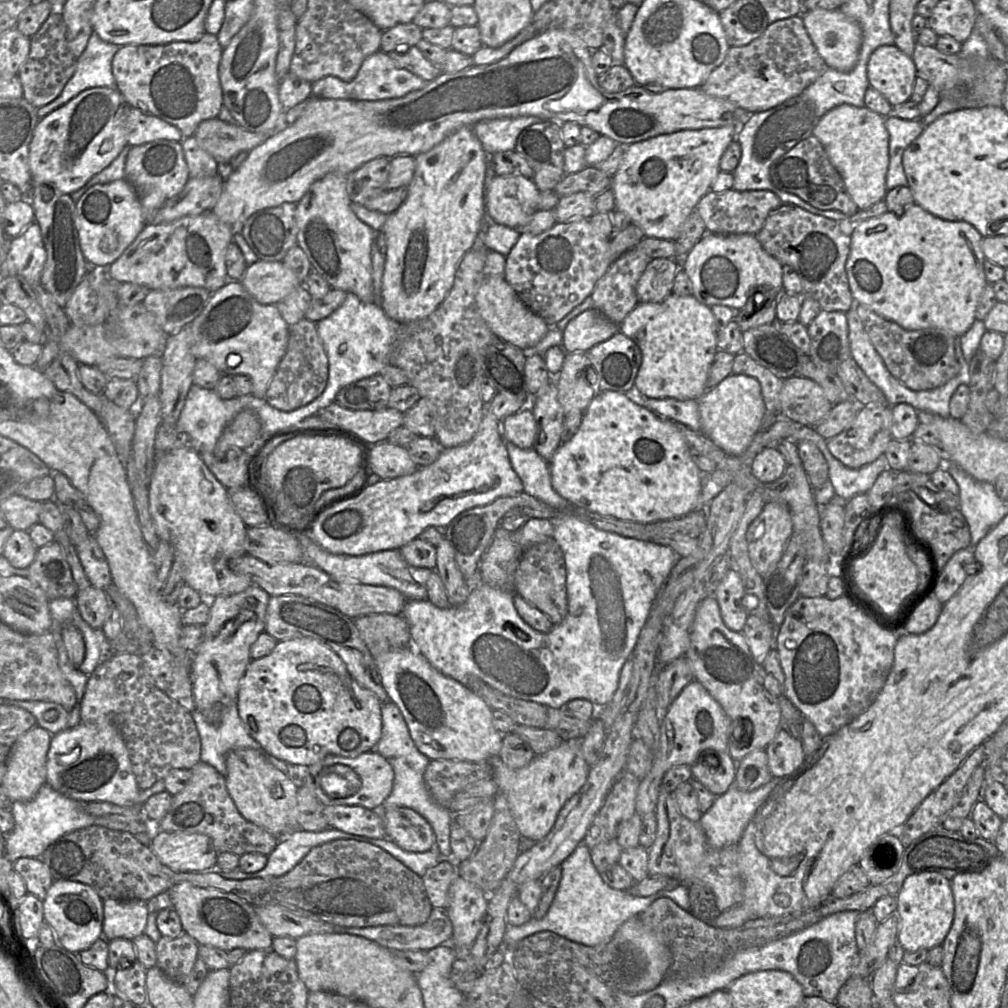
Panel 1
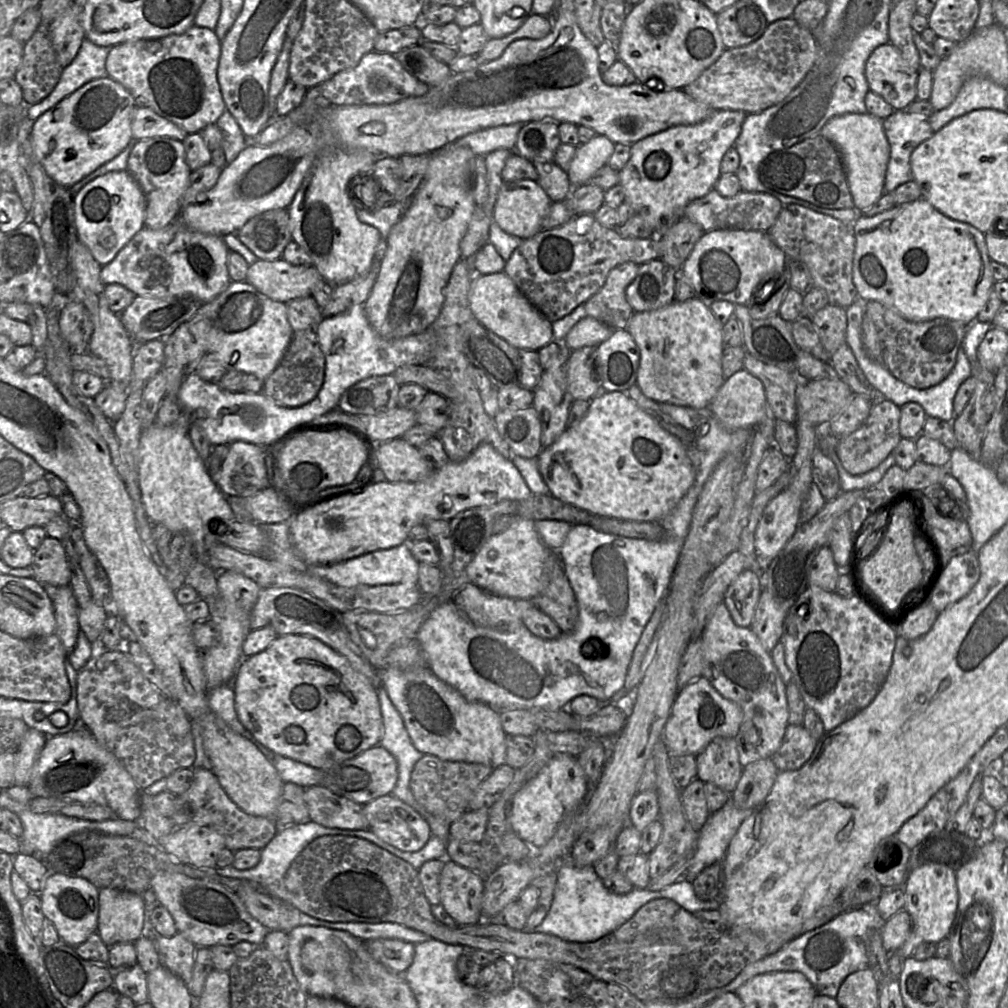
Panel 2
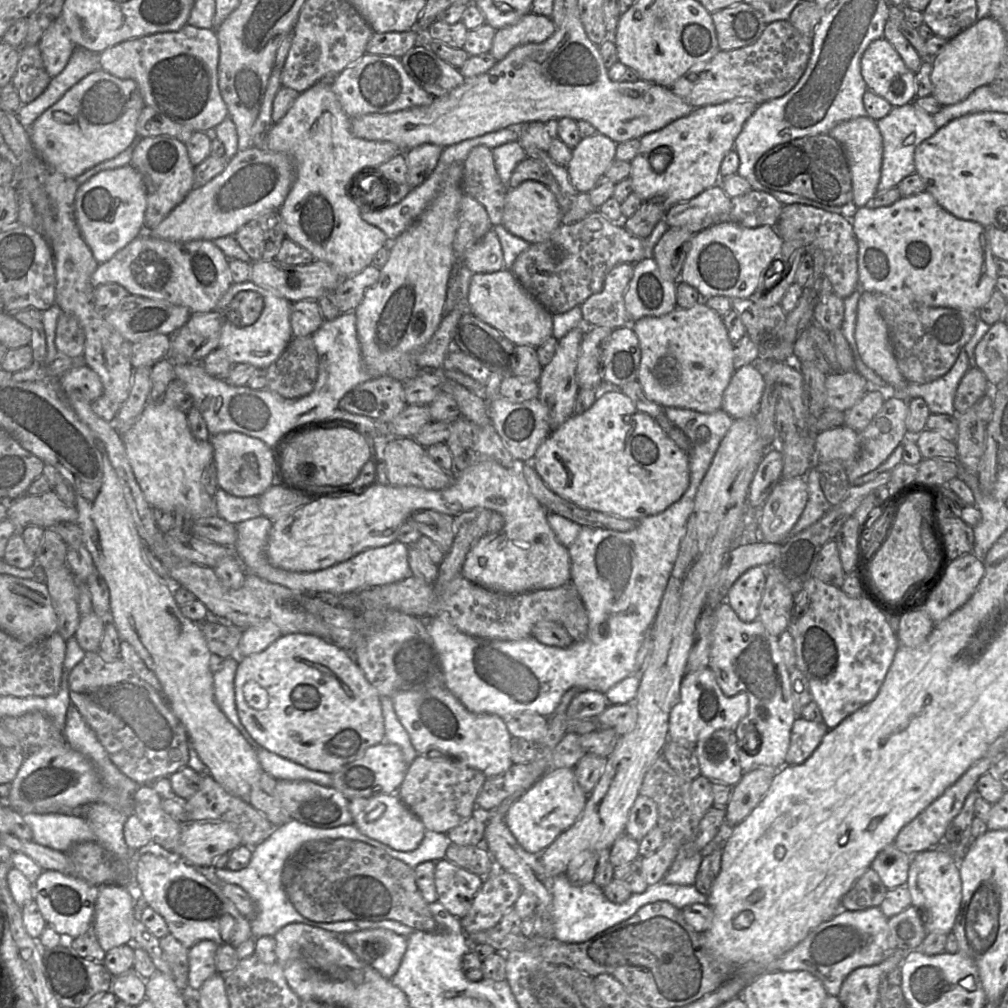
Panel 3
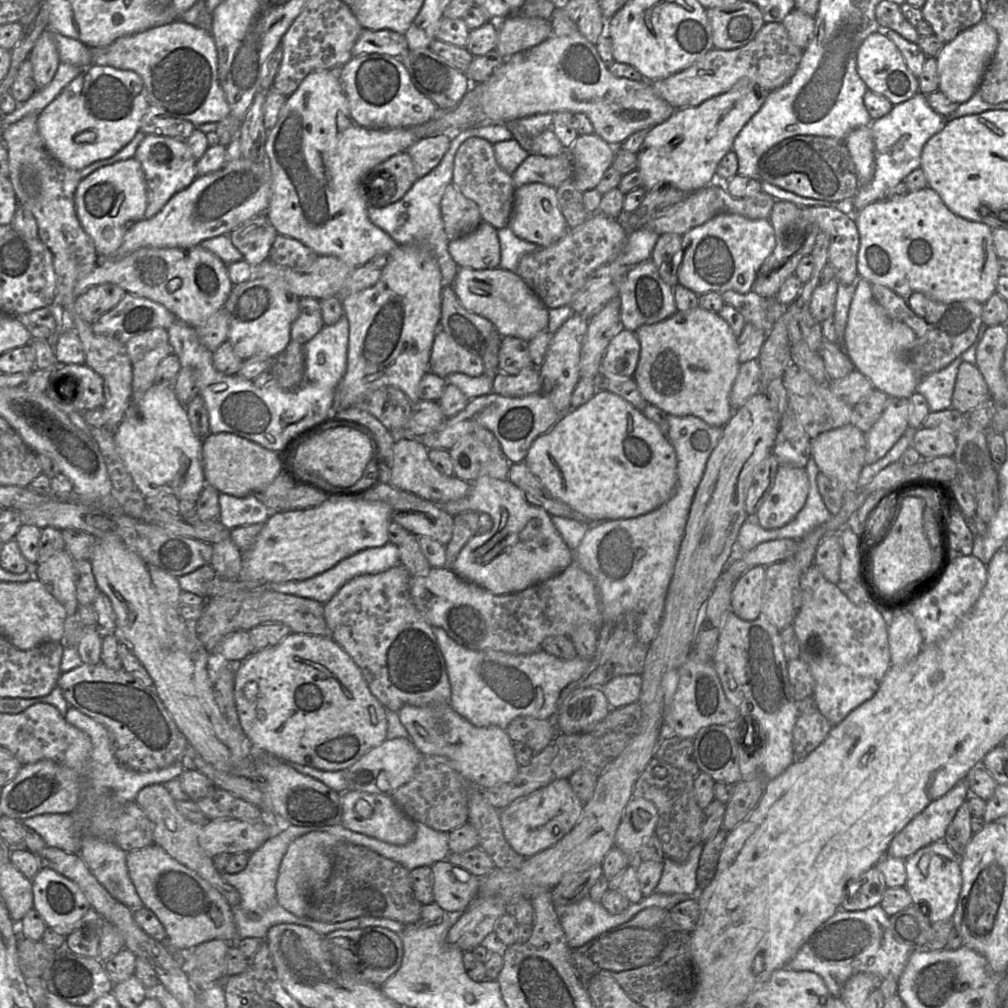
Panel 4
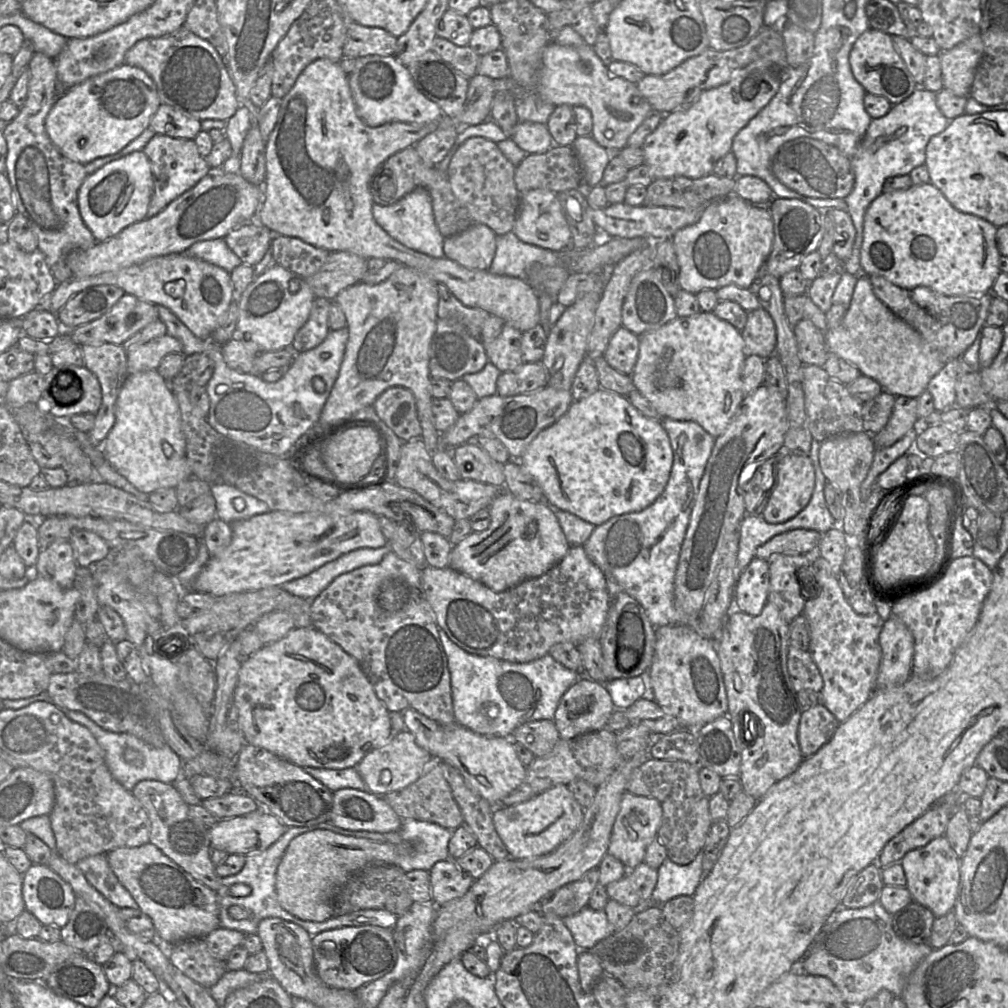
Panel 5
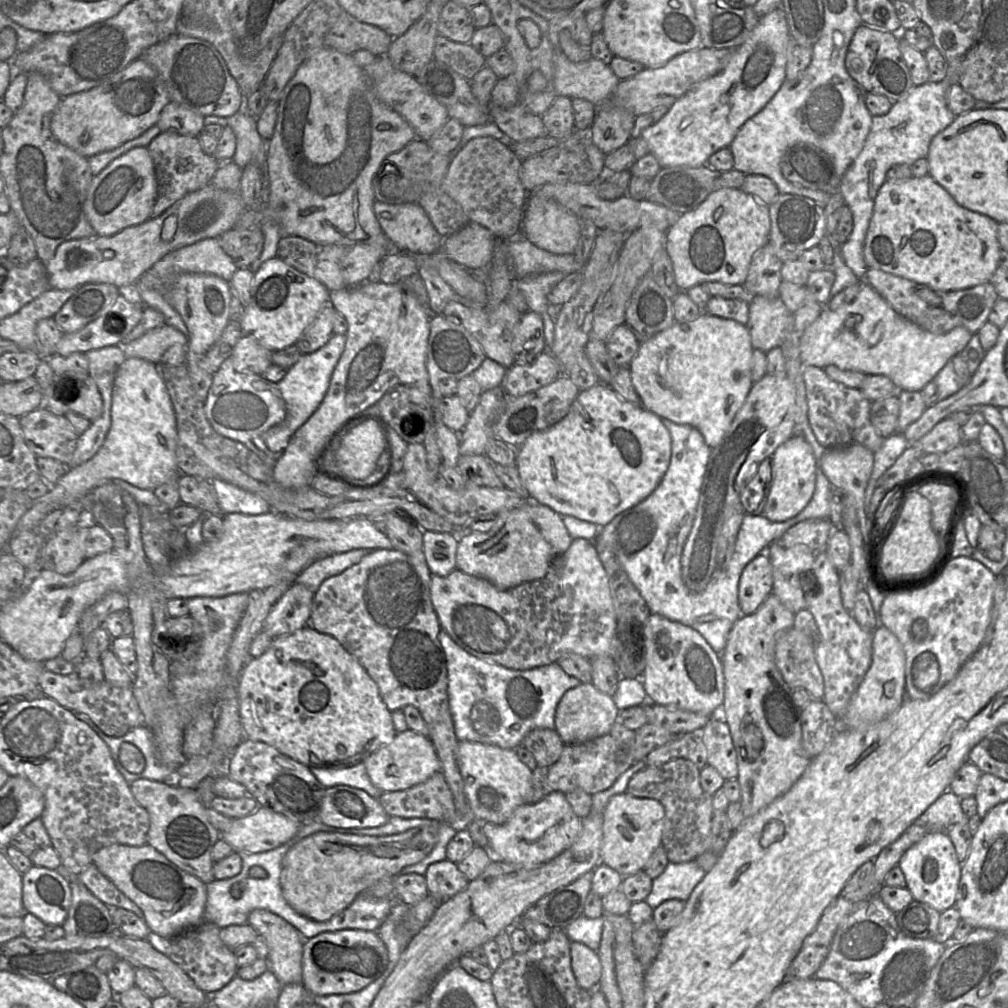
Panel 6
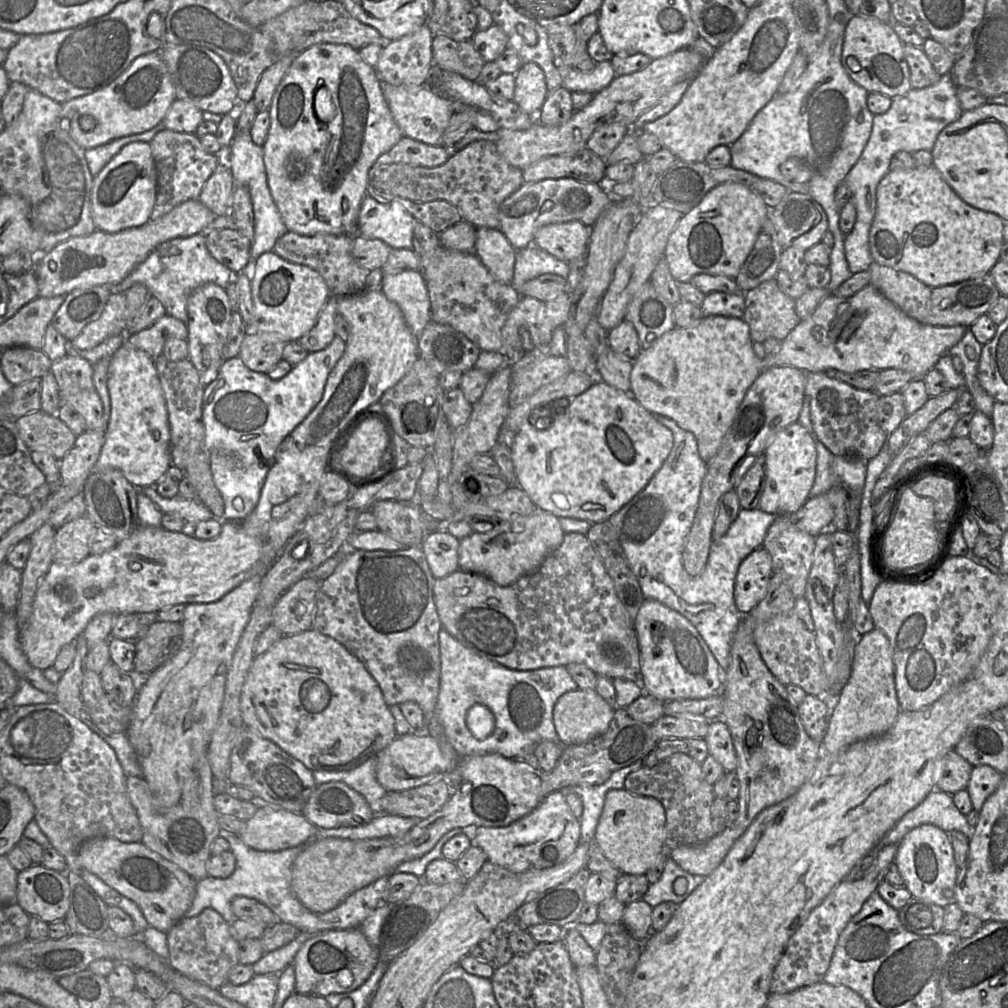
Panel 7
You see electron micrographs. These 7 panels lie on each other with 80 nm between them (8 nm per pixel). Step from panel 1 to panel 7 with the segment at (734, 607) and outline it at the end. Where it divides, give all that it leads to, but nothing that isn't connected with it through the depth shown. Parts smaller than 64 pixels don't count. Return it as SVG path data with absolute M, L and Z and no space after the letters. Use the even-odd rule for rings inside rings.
M764 546L743 560L734 590L735 604L742 615L750 614L765 598L773 573L772 557Z

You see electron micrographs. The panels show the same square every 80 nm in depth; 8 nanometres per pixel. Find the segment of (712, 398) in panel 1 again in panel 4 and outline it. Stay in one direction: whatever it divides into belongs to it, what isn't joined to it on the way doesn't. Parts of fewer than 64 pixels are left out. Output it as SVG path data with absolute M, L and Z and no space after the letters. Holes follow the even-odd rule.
M758 360L740 365L730 393L730 404L734 410L742 407L752 396L761 392L761 368Z

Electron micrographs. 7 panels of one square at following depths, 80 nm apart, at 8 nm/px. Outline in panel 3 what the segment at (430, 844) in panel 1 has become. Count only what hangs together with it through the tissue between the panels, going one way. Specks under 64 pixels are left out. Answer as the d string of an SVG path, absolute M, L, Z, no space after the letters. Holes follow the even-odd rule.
M397 794L355 798L349 802L353 825L365 836L394 850L410 852L422 842L426 828L422 821L401 801Z

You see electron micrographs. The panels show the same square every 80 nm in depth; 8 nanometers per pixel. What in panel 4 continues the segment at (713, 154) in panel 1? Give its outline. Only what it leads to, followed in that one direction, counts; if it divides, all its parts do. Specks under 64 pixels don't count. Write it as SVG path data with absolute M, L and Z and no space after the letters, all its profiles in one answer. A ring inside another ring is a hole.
M746 78L740 79L728 92L710 98L698 106L676 110L665 122L655 126L646 136L638 153L638 170L643 178L643 187L651 190L658 184L671 184L686 193L694 193L709 184L721 185L716 169L723 157L732 150L739 132L759 111L770 92Z

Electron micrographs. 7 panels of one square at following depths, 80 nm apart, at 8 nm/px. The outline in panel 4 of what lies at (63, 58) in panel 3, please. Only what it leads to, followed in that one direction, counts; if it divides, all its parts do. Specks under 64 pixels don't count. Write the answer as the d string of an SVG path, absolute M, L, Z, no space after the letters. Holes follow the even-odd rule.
M46 29L36 41L29 59L37 90L46 87L54 78L60 64L59 54L51 29Z

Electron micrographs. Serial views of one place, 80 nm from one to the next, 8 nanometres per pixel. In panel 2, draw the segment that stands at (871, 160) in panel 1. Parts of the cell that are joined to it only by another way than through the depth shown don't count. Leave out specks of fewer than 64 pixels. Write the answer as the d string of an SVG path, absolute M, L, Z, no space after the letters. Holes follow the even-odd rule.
M847 113L831 118L820 135L838 149L857 210L866 210L885 193L884 183L890 157L890 145L883 128L883 120L873 114Z

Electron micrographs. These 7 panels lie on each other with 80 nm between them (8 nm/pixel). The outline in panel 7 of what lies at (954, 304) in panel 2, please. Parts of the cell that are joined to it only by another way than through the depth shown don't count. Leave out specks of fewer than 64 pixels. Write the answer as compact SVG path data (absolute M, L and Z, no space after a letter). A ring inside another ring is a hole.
M934 166L889 170L876 189L876 213L869 233L874 262L907 272L932 287L942 287L990 273L1000 260L1003 219L964 202Z

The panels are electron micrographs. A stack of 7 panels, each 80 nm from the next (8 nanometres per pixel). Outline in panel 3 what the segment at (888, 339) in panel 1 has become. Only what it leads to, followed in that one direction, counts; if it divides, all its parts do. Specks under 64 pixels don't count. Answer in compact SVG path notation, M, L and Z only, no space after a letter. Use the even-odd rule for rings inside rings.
M882 293L874 294L878 311L888 328L898 368L909 383L926 384L945 375L954 365L960 351L972 338L979 321L977 312L955 308L947 308L947 310L917 308L917 306L903 305Z

